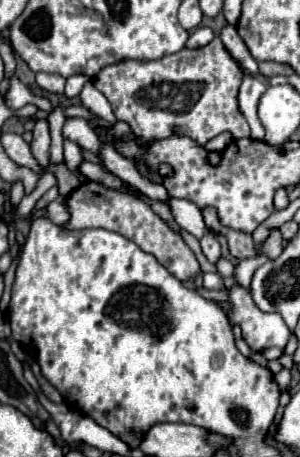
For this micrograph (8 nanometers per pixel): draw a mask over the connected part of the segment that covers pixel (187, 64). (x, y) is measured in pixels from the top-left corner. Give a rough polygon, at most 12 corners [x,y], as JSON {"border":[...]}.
{"border":[[216,36],[92,82],[138,138],[250,136]]}

